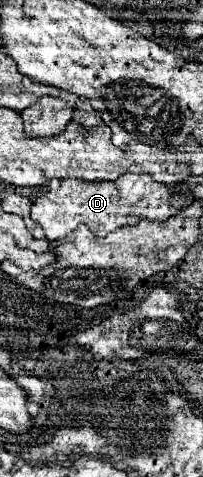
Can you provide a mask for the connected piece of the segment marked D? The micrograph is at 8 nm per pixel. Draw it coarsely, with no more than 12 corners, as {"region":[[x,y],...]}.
{"region":[[150,175],[64,179],[30,217],[48,241],[80,223],[98,237],[182,205]]}

